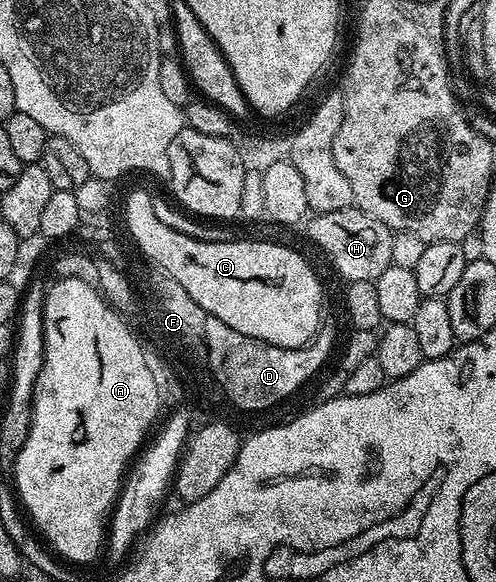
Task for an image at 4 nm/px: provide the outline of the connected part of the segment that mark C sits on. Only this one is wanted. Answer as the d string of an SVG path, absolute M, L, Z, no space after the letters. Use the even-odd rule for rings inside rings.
M130 194L126 198L126 215L124 222L129 224L131 228L138 234L138 243L147 250L158 262L162 262L162 267L170 270L170 275L180 280L180 284L184 287L185 292L203 309L203 311L216 320L224 320L224 324L228 324L228 328L236 328L236 332L244 332L244 336L252 336L261 342L267 342L273 346L280 348L292 348L299 350L301 346L309 345L311 339L316 335L318 327L323 325L322 318L322 286L318 283L318 278L314 275L314 270L297 254L294 250L289 250L286 244L276 241L255 241L237 240L231 242L201 242L200 239L193 239L192 236L186 236L183 232L174 231L172 228L164 224L163 221L156 218L156 213L150 208L150 194Z

